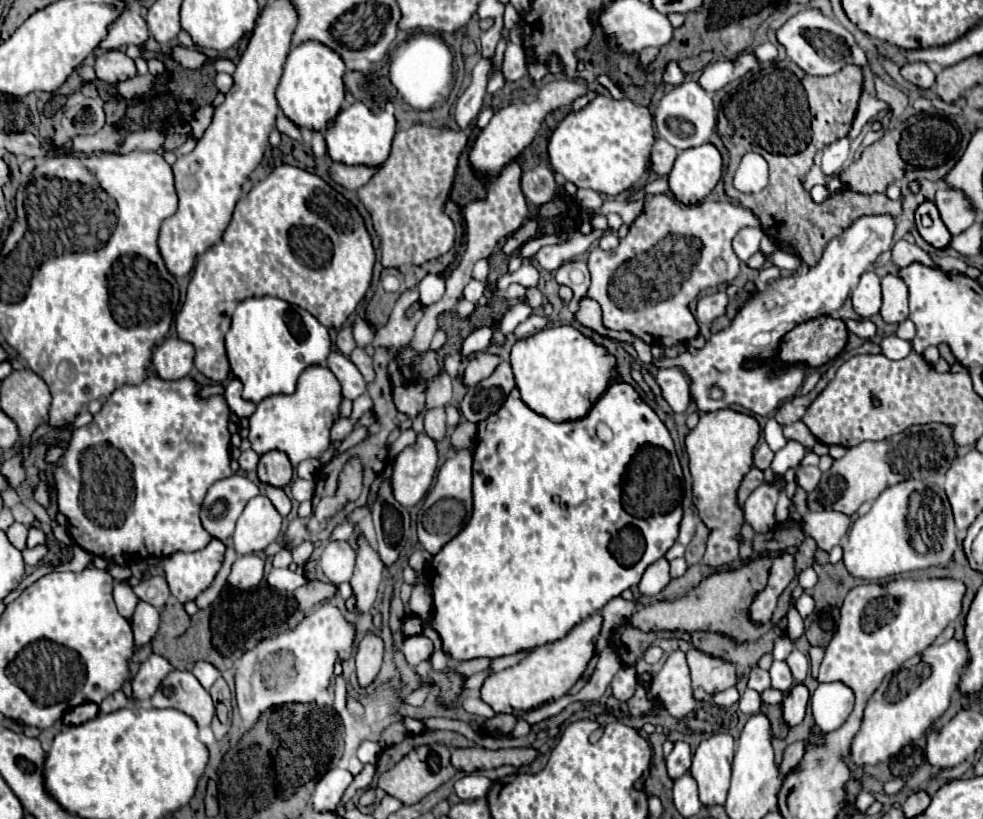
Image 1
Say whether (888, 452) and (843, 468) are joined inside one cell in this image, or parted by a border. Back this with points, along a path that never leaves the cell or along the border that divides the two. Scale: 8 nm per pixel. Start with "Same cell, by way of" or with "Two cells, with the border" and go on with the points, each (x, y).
Same cell, by way of (868, 461)

